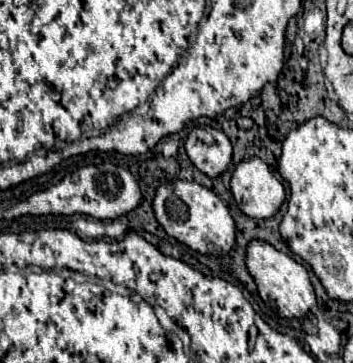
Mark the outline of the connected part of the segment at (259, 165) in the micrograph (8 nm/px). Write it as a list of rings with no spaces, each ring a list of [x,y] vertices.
[[[248,159],[236,165],[230,181],[238,207],[252,219],[268,219],[284,203],[284,187],[272,169],[260,159]]]

